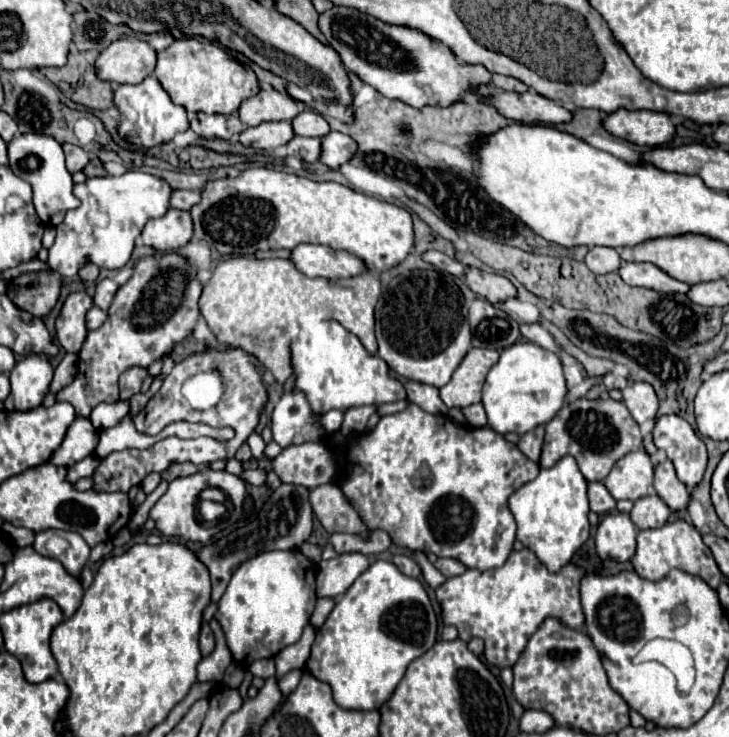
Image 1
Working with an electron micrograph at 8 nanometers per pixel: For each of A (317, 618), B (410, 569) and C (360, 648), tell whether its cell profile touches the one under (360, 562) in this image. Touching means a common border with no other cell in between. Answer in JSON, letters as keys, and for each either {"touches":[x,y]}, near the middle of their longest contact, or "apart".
{"A":{"touches":[326,597]},"B":"apart","C":{"touches":[354,580]}}

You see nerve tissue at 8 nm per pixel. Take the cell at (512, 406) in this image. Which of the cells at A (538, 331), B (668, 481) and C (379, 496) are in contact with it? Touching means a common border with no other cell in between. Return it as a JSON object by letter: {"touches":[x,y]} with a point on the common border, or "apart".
{"A":{"touches":[540,346]},"B":"apart","C":{"touches":[495,430]}}

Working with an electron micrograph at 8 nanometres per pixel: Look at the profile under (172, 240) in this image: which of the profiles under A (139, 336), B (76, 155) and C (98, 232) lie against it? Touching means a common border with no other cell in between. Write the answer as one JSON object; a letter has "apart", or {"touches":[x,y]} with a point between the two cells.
{"A":{"touches":[165,251]},"B":"apart","C":{"touches":[152,218]}}

